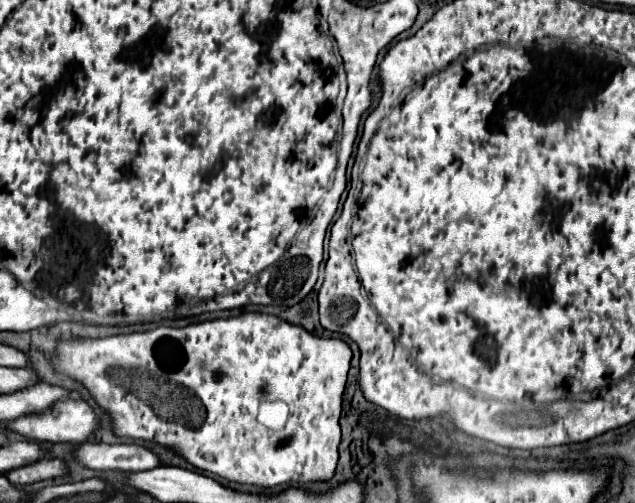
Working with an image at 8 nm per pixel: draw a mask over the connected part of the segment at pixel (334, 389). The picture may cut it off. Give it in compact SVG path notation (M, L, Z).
M244 314L184 328L160 326L150 332L110 338L62 340L56 368L82 382L114 418L114 432L174 448L190 464L226 480L278 486L330 480L338 462L342 392L352 350L338 338L318 338L270 314Z

